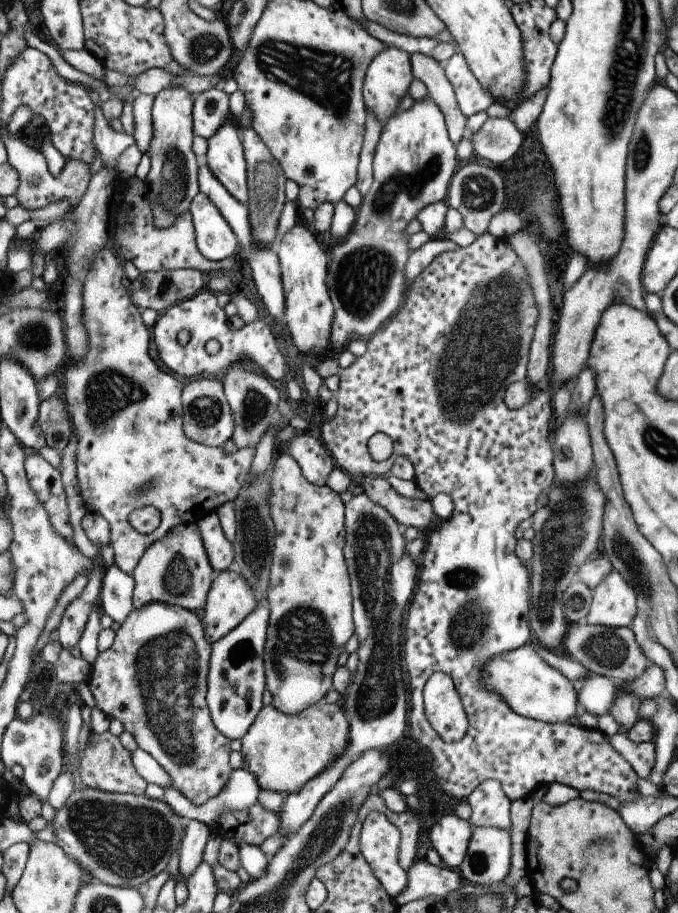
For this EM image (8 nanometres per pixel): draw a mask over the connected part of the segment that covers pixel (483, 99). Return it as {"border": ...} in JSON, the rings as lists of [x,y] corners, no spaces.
{"border":[[[461,50],[447,62],[447,74],[457,88],[459,106],[463,108],[463,112],[469,118],[485,112],[489,106],[493,106],[497,102],[497,98],[493,98],[485,90],[481,80],[475,76],[475,72],[471,70],[471,66],[467,62],[467,56]]]}

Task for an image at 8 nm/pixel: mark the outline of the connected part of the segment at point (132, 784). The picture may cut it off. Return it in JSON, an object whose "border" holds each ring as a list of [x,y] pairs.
{"border":[[[113,732],[105,734],[89,734],[89,742],[85,748],[85,754],[81,758],[81,784],[83,788],[95,788],[103,790],[109,794],[135,794],[135,796],[145,796],[149,788],[149,780],[139,774],[135,766],[135,756],[129,752],[123,744],[121,738],[115,736]]]}

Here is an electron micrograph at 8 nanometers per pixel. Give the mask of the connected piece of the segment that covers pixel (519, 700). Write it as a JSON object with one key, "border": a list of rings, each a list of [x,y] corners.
{"border":[[[527,644],[521,650],[513,650],[509,654],[499,654],[487,662],[483,670],[483,688],[499,694],[499,698],[503,698],[513,708],[513,712],[541,722],[559,724],[579,714],[577,690],[559,670],[541,660],[533,644]]]}

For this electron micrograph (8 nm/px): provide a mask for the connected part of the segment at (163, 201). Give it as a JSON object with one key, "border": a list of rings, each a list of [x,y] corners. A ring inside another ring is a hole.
{"border":[[[165,88],[155,98],[153,108],[155,138],[147,152],[151,158],[151,172],[147,176],[149,198],[155,210],[155,222],[159,228],[173,226],[181,214],[191,210],[191,204],[201,194],[199,170],[201,160],[195,154],[195,96],[189,88]]]}

